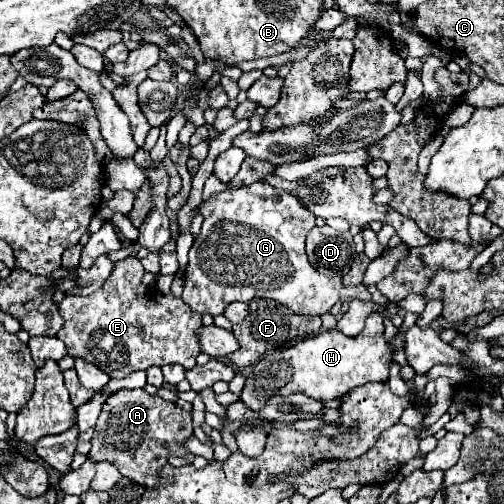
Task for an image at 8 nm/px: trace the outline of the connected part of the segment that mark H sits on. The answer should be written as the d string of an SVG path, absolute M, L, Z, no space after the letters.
M371 313L365 321L365 329L355 337L347 337L339 333L337 329L329 329L321 335L313 335L307 339L297 341L293 347L279 351L275 357L261 359L253 373L247 377L247 383L241 391L241 401L253 409L259 411L265 401L273 395L291 395L291 393L305 393L311 399L329 401L347 395L351 389L359 387L361 383L369 381L381 381L385 383L389 379L389 369L393 363L393 347L401 349L405 345L405 333L415 325L417 315L407 313L403 325L397 329L397 335L391 343L387 343L383 331L383 317L377 313Z

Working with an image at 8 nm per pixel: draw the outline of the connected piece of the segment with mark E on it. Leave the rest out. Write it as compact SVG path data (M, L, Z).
M129 255L115 263L113 273L101 289L87 297L65 297L59 303L59 313L65 323L57 337L65 343L71 357L83 357L117 379L147 369L149 365L179 363L185 369L195 367L195 359L201 353L197 335L201 329L201 313L195 313L183 299L143 285L143 273L141 261Z

